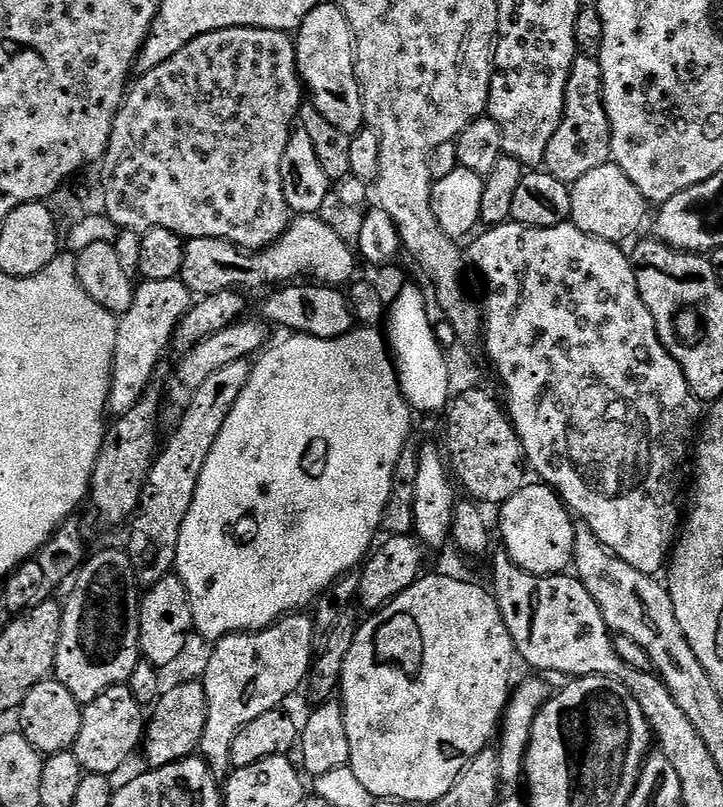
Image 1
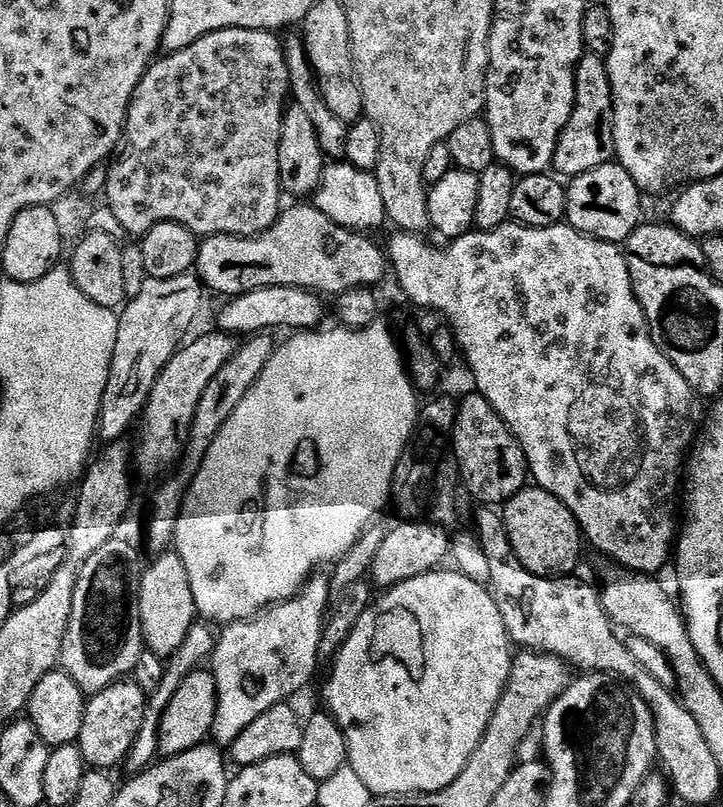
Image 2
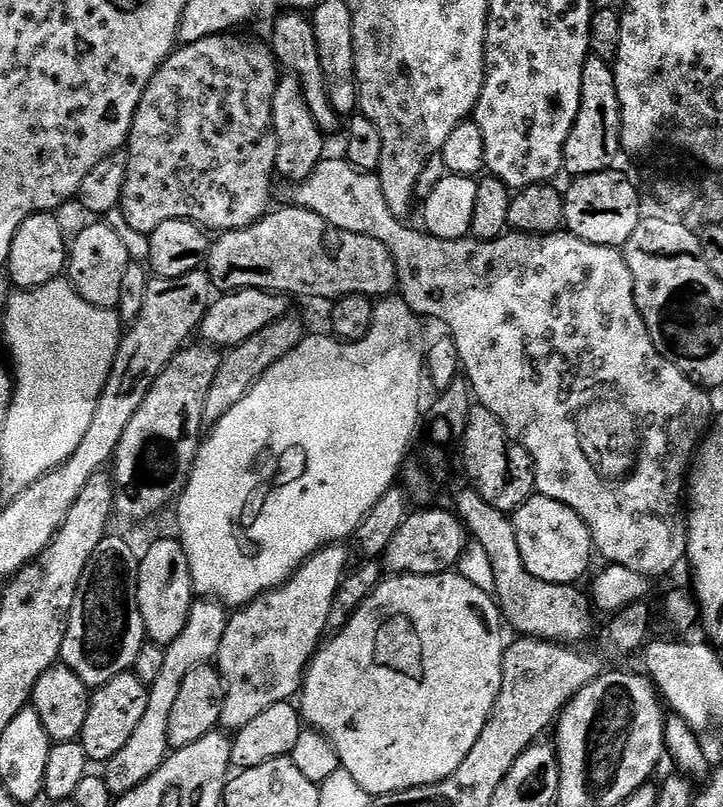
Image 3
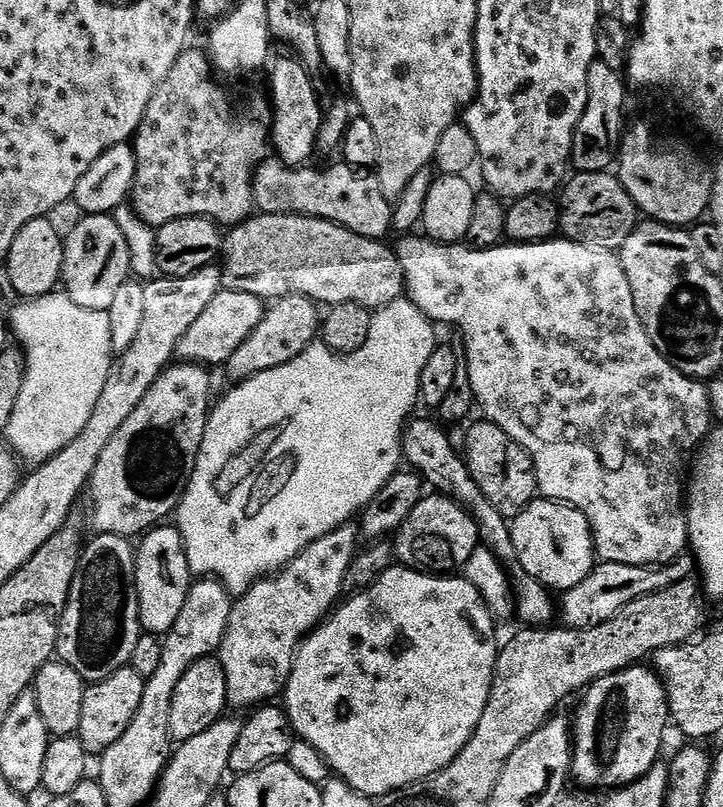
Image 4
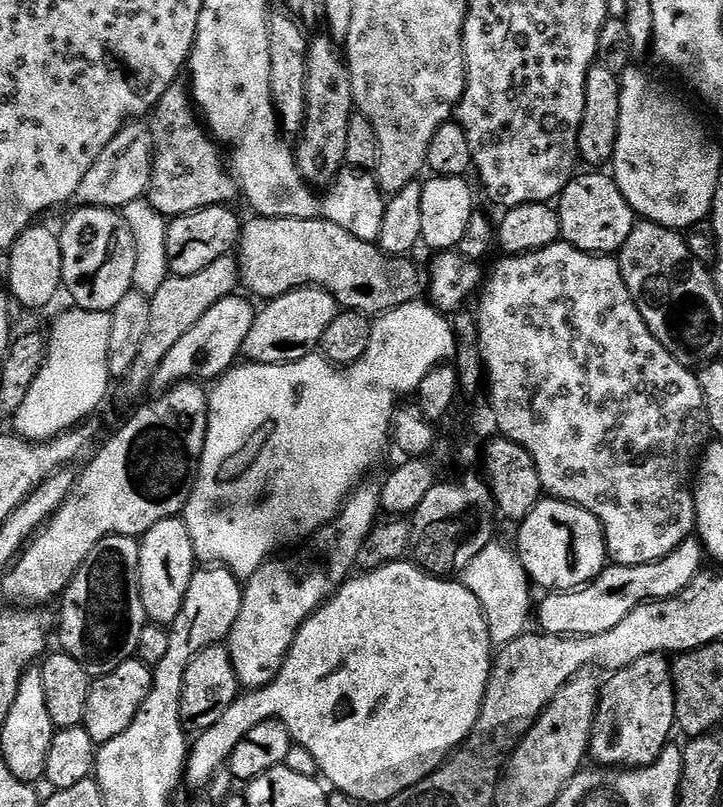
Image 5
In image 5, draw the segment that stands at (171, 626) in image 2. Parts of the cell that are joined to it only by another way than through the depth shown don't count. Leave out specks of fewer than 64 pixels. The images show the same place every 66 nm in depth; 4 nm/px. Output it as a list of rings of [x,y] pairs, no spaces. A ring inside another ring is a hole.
[[[173,518],[150,526],[146,535],[139,537],[138,582],[144,615],[153,624],[170,626],[186,602],[186,590],[190,590],[190,578],[196,573],[198,561],[190,538],[190,530],[183,519]]]

